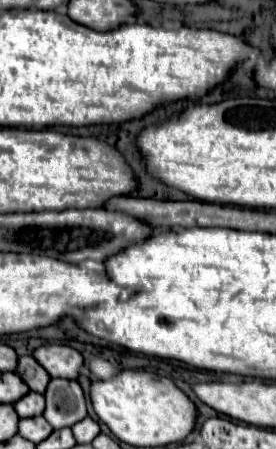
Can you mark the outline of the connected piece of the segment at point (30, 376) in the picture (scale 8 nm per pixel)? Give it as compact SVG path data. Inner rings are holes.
M26 355L26 357L20 357L18 359L18 369L16 373L20 375L20 379L30 387L30 391L36 391L36 393L44 393L46 391L46 385L50 381L48 373L36 363L34 357Z

